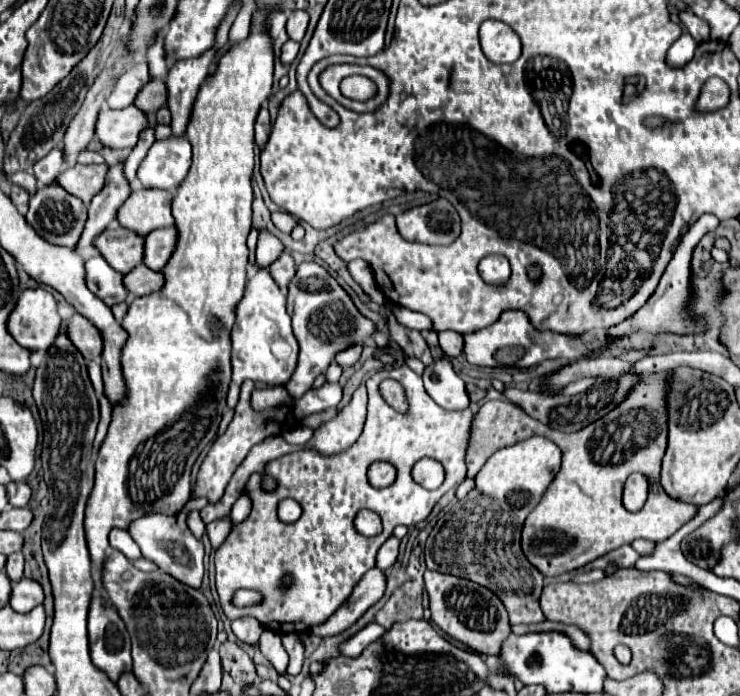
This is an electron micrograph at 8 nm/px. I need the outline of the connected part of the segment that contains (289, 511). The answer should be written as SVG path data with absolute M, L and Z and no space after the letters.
M287 498L287 504L279 504L279 506L277 506L277 514L279 514L279 520L281 520L281 522L291 524L291 522L297 522L297 520L299 520L299 516L301 516L301 506L299 506L297 500Z

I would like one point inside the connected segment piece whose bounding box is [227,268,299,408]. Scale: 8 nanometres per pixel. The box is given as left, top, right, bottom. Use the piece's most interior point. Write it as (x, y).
(261, 335)

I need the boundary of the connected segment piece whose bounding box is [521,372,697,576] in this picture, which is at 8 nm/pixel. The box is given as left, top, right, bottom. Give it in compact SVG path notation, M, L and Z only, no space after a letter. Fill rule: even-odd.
M673 372L641 376L627 398L597 422L579 432L565 434L545 428L547 436L563 450L563 464L553 486L537 504L523 526L525 556L545 576L559 576L587 564L637 538L663 542L673 536L695 514L697 506L673 500L661 488L661 458L667 448L667 394ZM641 472L649 478L651 492L639 512L629 512L621 504L621 494L629 474Z

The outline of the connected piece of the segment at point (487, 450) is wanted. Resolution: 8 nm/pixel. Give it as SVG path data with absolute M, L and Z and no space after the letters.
M507 400L485 402L481 406L481 410L475 414L475 420L473 420L473 438L469 440L469 450L467 450L467 466L469 466L467 476L473 478L493 452L497 452L499 448L515 444L517 436L519 436L519 426L533 426L535 434L543 434L541 432L543 424L535 422L535 420L529 420L529 414L521 406L517 406L513 402L507 402Z

